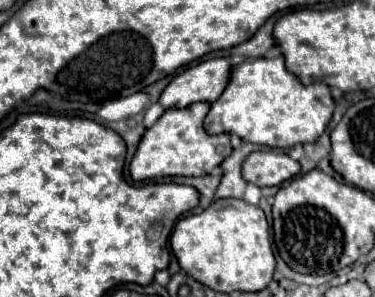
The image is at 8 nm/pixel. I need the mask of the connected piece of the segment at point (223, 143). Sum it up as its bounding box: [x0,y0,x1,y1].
[130,102,232,182]

